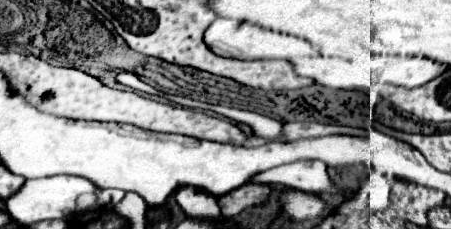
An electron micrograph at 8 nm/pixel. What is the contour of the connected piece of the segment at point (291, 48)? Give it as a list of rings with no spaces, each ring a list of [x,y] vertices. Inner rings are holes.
[[[218,17],[204,33],[204,43],[222,57],[232,57],[232,59],[294,59],[294,57],[306,57],[306,55],[316,55],[316,47],[308,43],[306,39],[262,29],[254,23],[246,21],[234,21],[234,19],[224,19]]]

